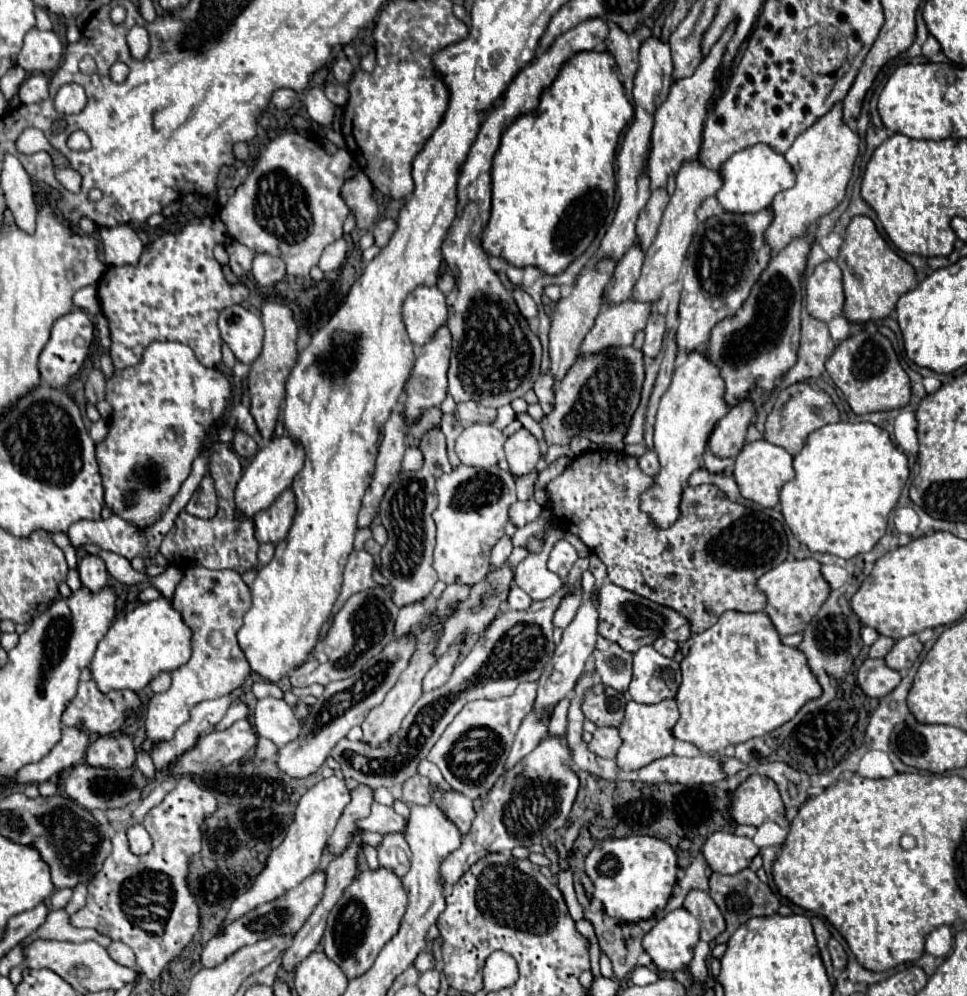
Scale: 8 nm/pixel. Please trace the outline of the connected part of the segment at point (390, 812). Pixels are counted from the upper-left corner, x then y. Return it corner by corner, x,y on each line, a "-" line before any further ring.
374,801
370,815
364,819
358,819
356,827
364,829
364,831
376,831
376,833
394,833
394,831
404,833
406,819
402,815
398,815
392,807

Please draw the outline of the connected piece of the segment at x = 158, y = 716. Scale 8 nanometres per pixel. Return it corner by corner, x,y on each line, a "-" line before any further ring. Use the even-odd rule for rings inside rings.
194,565
186,569
180,585
176,587
172,605
182,615
182,621
192,629
192,657
186,665
172,671
172,687
154,695
148,703
146,743
142,745
146,751
150,751
150,741
164,741
166,737
172,737
174,729
188,721
190,709
196,703
230,693
242,685
252,671
236,641
236,633
242,627
242,617
252,605
250,589
242,581
240,573
230,569
212,571

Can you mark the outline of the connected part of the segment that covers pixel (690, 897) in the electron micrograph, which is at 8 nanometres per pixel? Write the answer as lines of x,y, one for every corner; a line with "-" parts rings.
690,891
684,899
684,909
688,909
692,915
696,915
702,923
702,939
712,941
718,933
724,931
724,917
710,899
706,891

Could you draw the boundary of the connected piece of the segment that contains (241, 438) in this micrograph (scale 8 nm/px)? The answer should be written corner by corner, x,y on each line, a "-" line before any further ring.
236,429
236,431
234,431
234,439
232,439
232,449
234,449
234,453
236,453
238,457
252,457
252,455
256,453
258,445
256,445
256,441
254,441
250,435
246,435
242,429

